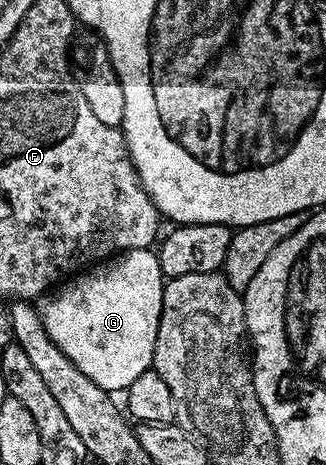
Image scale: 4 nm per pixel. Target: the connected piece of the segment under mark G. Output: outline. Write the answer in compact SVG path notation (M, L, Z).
M151 249L124 251L112 258L109 265L96 266L94 271L95 275L80 274L79 283L64 282L59 289L63 291L56 290L55 299L44 298L37 310L45 333L49 333L49 337L65 353L65 357L69 357L69 361L73 361L73 365L77 365L77 369L81 369L81 373L89 377L89 381L97 381L97 385L101 385L101 389L106 391L123 393L129 385L133 385L133 381L137 381L137 377L141 377L141 373L152 370L153 367L151 352L157 341L161 306L159 256Z

